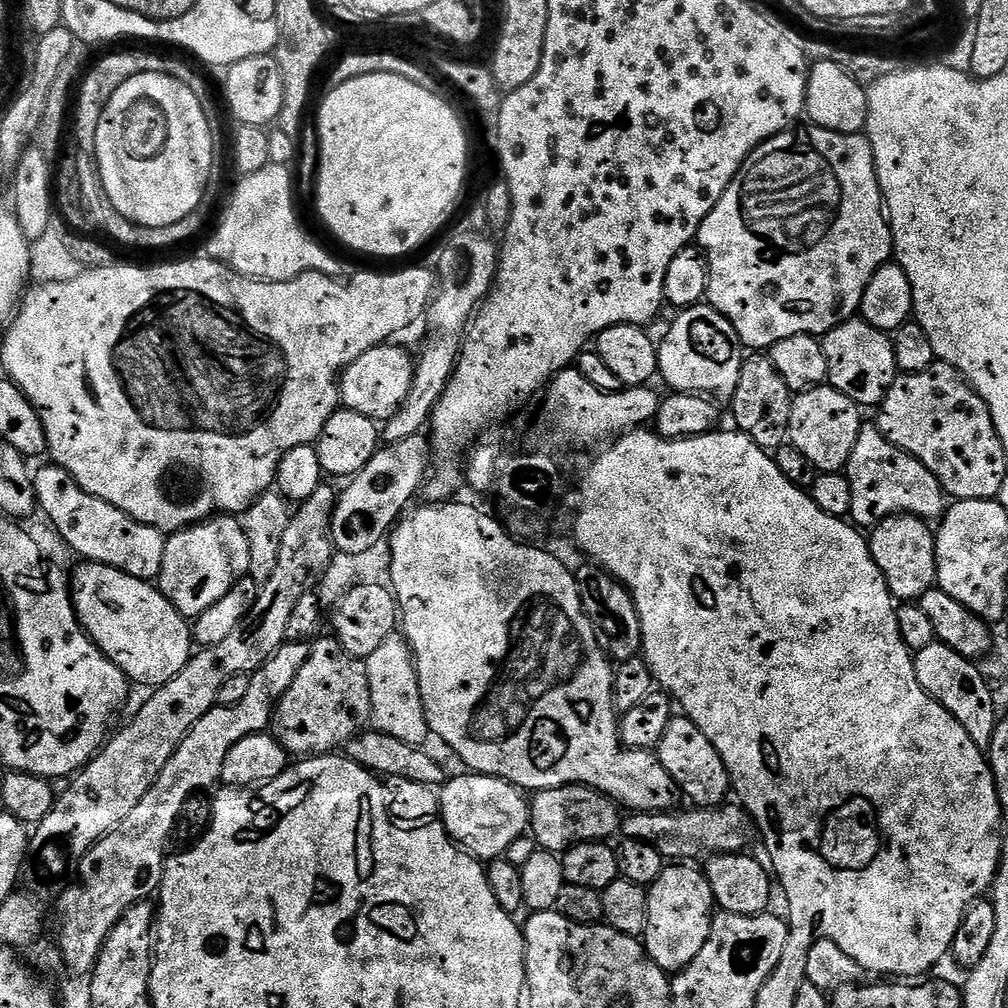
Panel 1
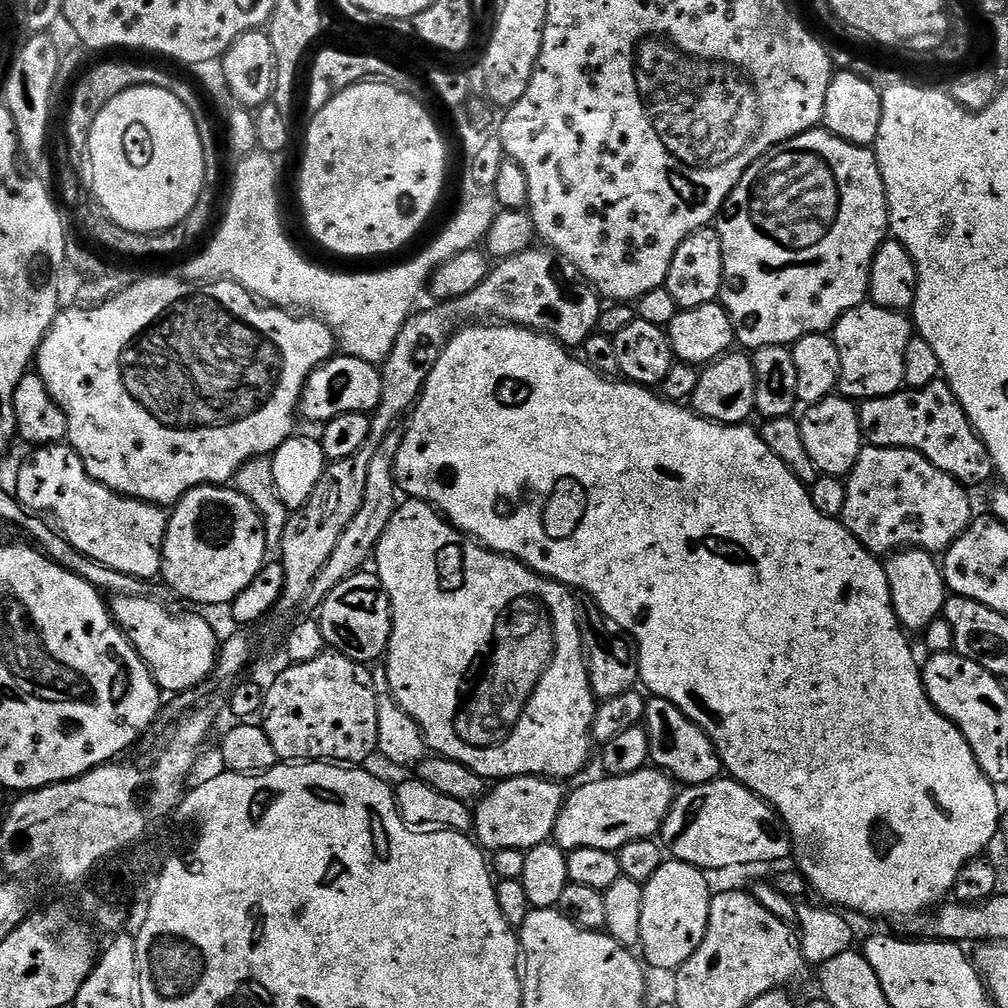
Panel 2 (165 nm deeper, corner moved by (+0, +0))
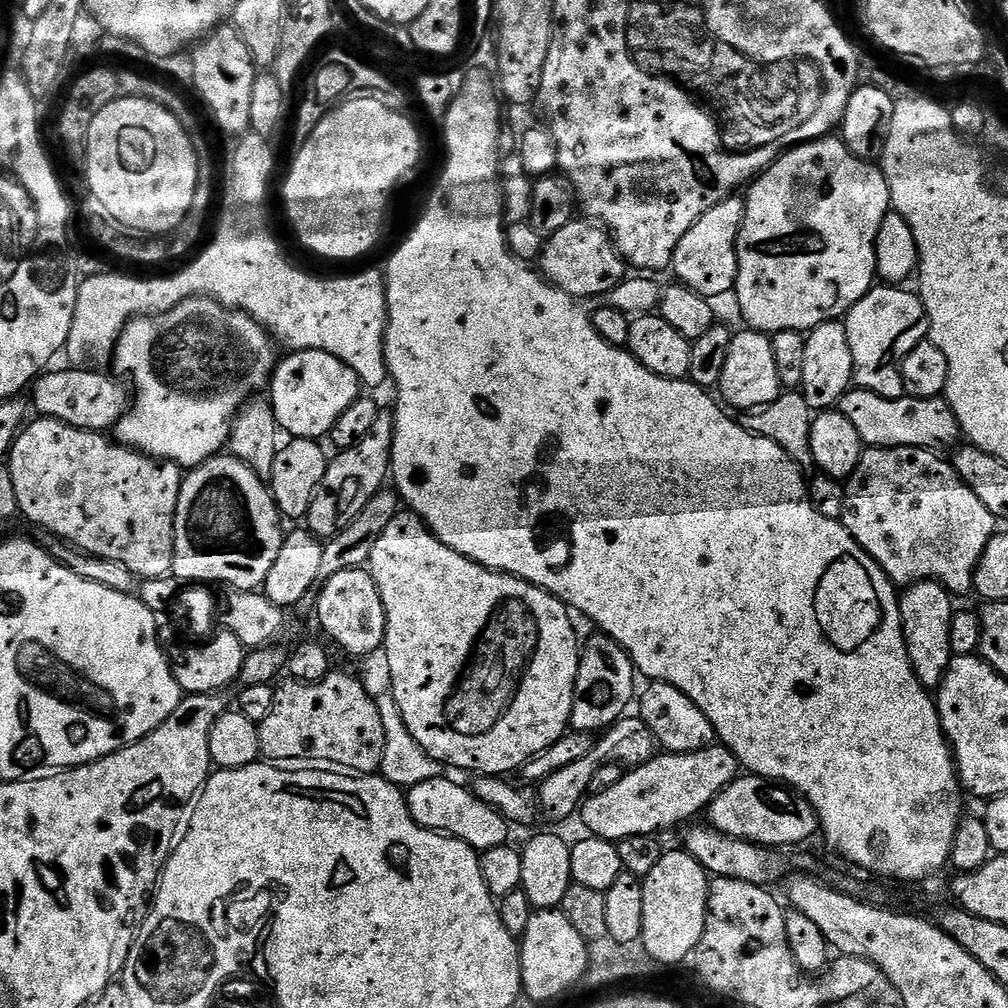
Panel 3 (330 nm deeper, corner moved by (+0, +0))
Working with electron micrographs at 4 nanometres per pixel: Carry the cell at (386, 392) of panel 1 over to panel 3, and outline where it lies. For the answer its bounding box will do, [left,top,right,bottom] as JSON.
[270,350,362,441]

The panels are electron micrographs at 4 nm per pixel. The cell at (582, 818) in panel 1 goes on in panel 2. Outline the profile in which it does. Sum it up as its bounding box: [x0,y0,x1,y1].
[554,766,677,854]

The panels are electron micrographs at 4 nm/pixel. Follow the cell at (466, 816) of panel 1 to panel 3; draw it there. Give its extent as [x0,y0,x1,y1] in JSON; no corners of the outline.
[538,715,657,820]

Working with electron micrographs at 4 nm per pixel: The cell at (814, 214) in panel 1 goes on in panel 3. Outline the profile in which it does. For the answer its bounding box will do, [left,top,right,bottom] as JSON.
[734,139,892,334]

